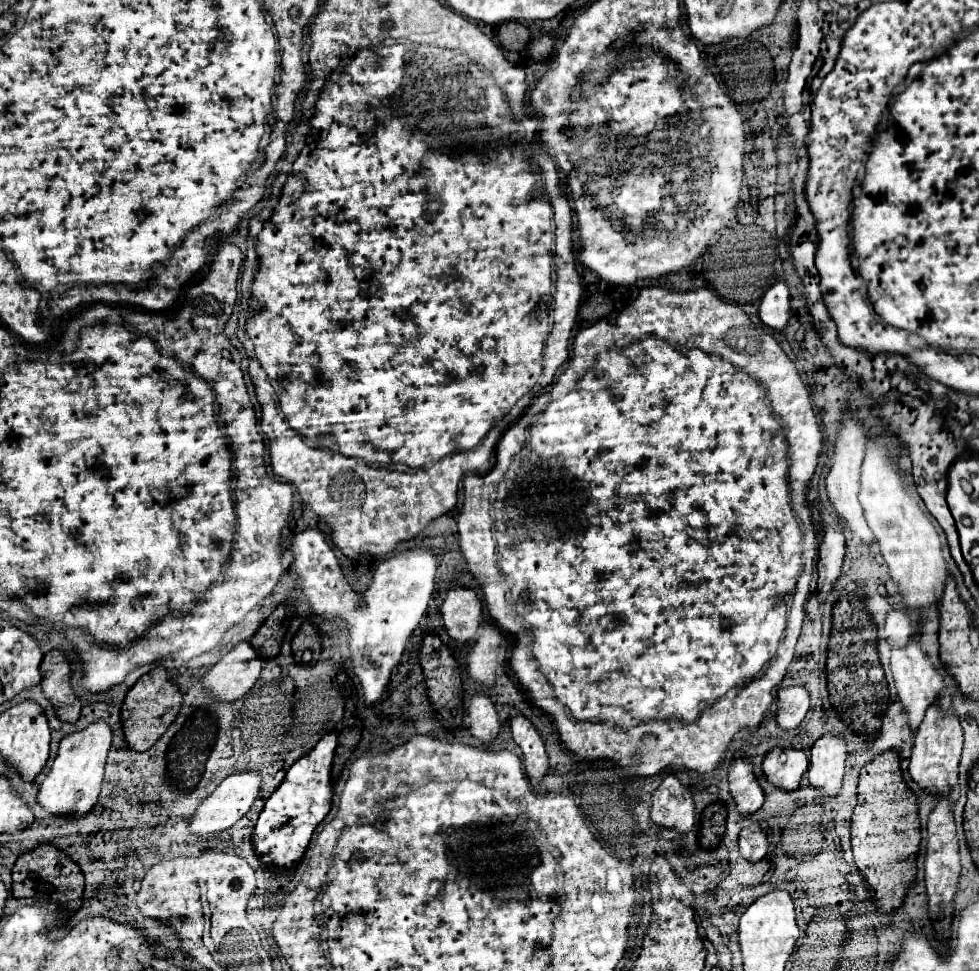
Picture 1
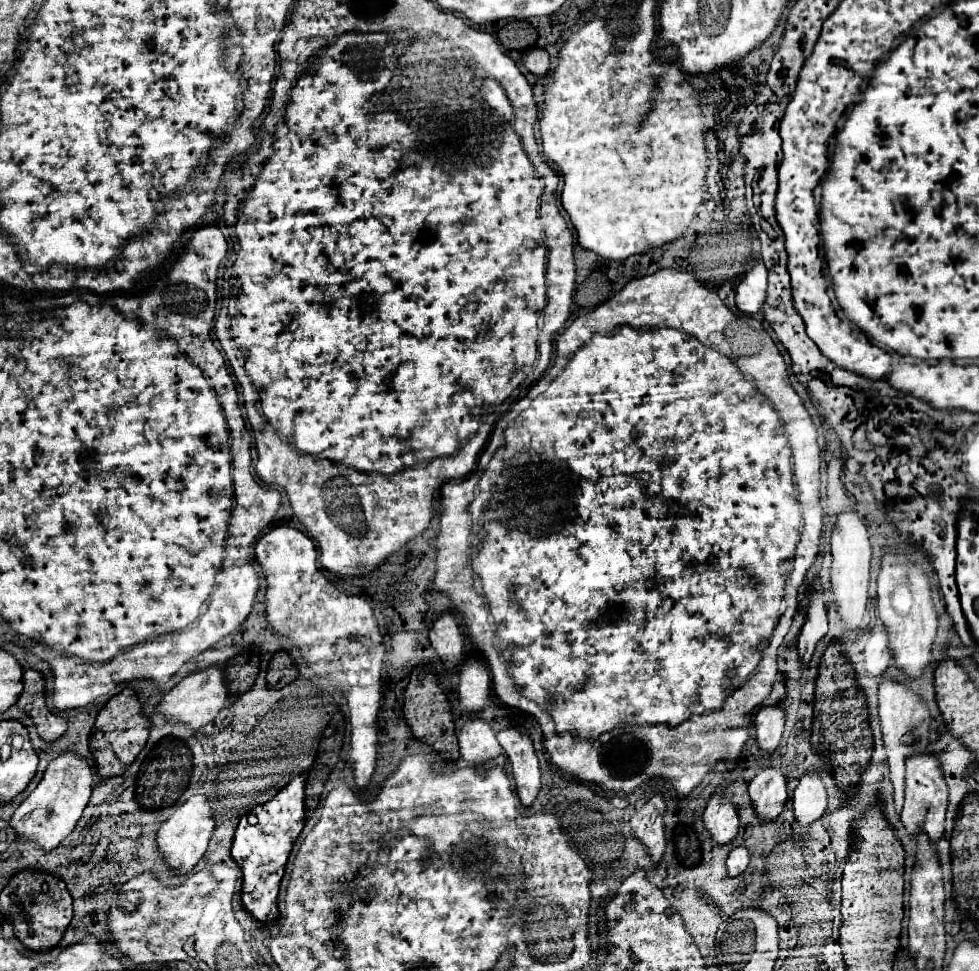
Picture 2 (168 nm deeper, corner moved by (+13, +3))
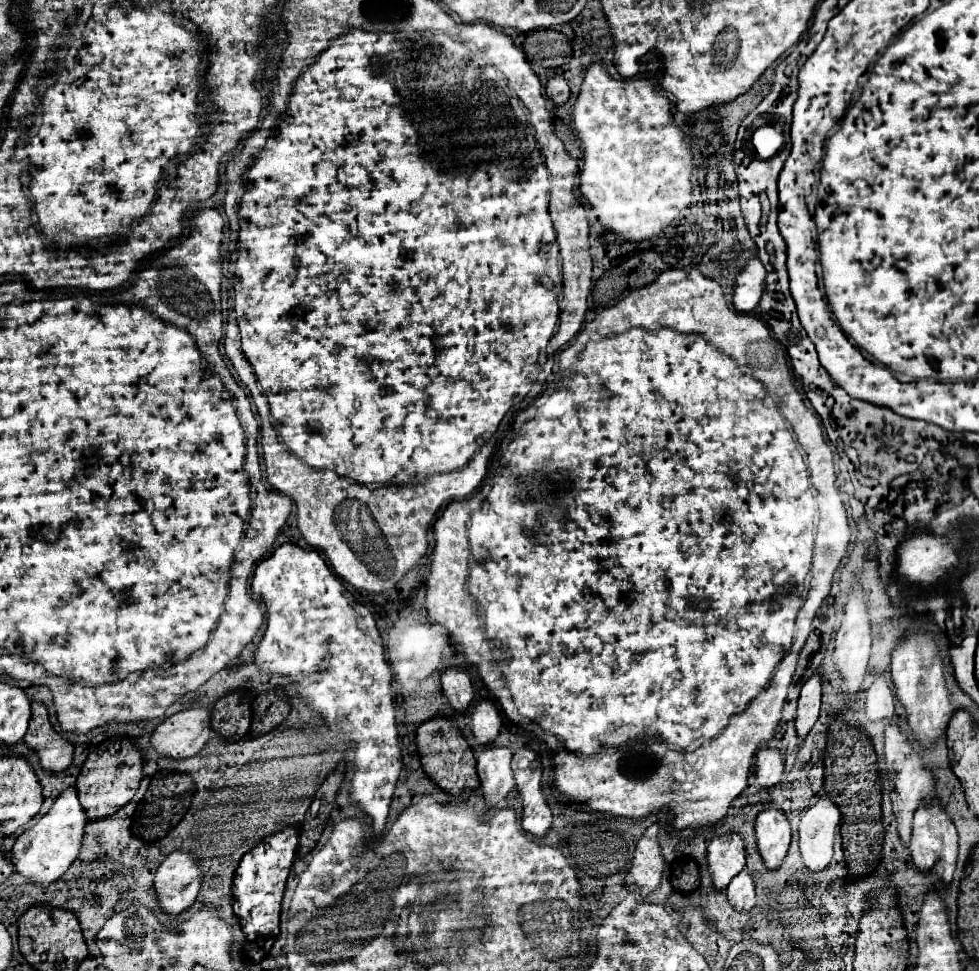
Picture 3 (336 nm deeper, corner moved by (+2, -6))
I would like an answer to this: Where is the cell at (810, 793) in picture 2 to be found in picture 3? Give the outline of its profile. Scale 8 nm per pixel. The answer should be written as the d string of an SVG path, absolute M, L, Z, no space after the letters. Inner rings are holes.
M822 797L816 805L802 813L798 833L804 869L816 873L830 865L838 823L840 811L828 797Z

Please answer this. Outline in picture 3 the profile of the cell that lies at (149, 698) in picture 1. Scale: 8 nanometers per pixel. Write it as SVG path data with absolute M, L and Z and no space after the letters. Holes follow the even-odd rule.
M114 737L98 747L98 753L90 753L76 781L78 799L86 811L88 821L98 821L114 815L136 793L142 779L142 755L132 739Z

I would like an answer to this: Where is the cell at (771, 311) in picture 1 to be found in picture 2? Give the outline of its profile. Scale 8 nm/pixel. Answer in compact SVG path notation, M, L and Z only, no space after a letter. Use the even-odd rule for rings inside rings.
M757 264L751 268L737 286L737 308L745 314L757 314L763 310L767 298L767 268Z

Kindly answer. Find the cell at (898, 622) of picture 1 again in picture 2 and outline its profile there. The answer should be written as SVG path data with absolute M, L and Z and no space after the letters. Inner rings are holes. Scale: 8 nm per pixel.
M875 632L865 646L865 670L871 676L881 676L885 668L893 666L893 656L887 646L887 632Z

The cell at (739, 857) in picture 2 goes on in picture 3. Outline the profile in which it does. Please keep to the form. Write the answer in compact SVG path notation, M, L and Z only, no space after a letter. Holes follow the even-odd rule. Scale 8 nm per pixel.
M746 871L738 873L730 881L730 887L726 889L726 897L736 911L748 913L754 907L754 881L752 881L750 873L746 873Z

